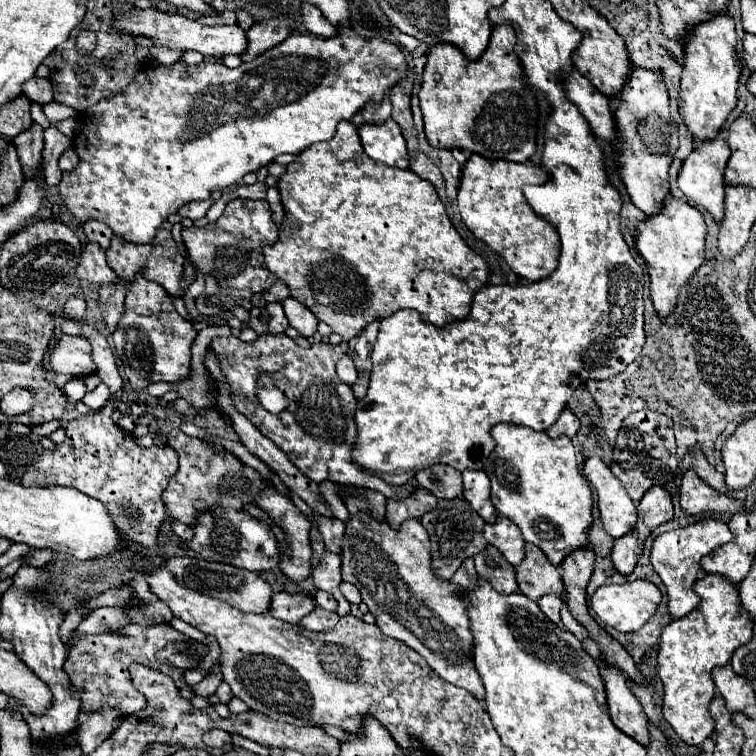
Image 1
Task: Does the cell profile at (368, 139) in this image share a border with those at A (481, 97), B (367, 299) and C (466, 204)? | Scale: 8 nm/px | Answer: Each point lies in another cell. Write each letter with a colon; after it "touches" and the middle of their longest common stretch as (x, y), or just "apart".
A: apart
B: touches (372, 158)
C: apart

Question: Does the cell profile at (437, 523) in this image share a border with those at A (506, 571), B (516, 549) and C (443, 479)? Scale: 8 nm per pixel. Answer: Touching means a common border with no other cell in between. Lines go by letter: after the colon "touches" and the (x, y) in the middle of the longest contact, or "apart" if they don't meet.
A: touches (480, 550)
B: touches (483, 533)
C: touches (449, 498)

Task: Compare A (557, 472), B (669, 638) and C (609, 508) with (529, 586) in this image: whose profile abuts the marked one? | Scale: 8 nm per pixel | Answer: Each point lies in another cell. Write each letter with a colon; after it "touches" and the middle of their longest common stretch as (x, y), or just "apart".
A: touches (543, 552)
B: apart
C: apart

